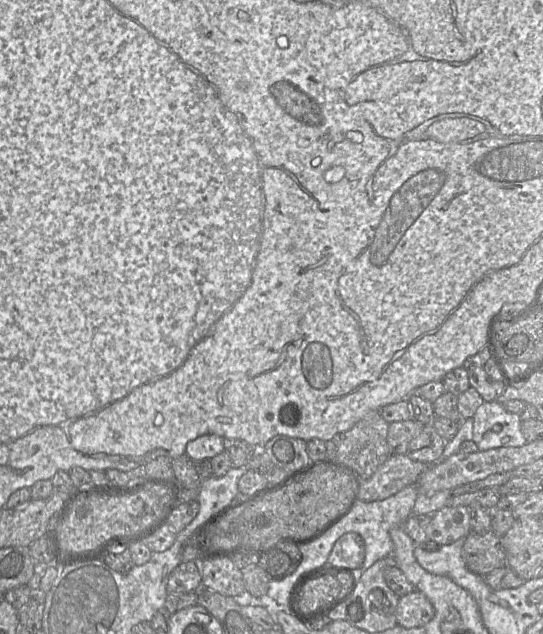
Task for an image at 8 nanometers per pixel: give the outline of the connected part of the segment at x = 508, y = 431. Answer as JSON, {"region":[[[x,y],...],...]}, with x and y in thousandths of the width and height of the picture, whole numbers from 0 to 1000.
{"region":[[[917,632],[891,634],[871,656],[871,696],[878,700],[880,711],[895,711],[921,705],[959,705],[971,700],[961,680],[958,655],[930,647]]]}

